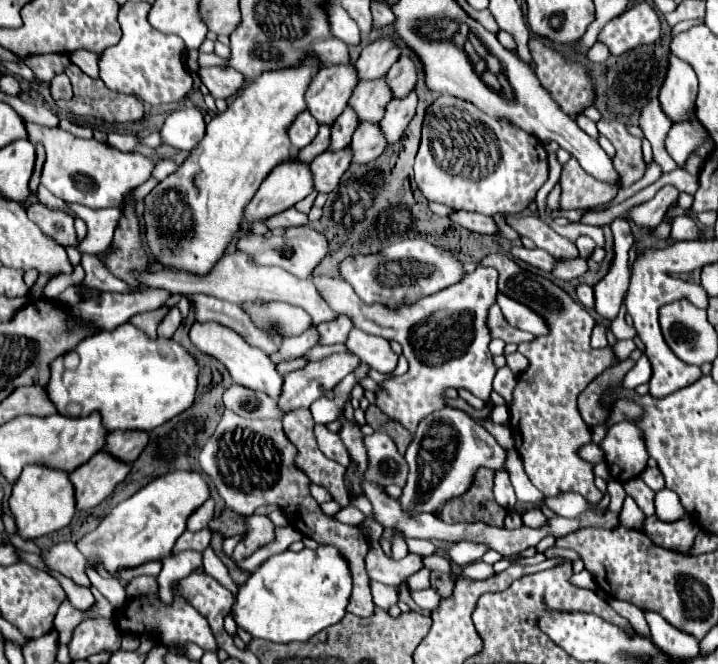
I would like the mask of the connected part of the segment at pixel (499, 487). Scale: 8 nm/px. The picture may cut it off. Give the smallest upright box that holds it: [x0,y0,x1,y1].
[494,471,516,509]

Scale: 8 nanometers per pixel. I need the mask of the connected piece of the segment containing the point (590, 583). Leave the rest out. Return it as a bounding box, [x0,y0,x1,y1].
[570,570,597,590]

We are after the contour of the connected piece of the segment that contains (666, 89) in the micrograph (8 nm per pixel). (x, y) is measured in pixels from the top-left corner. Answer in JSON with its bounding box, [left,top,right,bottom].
[660,51,698,123]

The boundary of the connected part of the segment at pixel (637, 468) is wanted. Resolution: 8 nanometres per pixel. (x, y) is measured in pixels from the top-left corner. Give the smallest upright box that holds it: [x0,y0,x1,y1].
[600,423,648,483]

